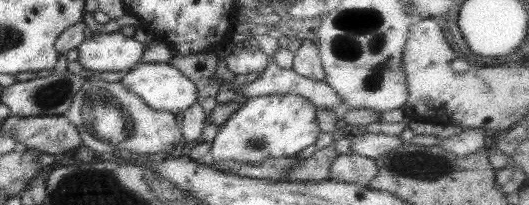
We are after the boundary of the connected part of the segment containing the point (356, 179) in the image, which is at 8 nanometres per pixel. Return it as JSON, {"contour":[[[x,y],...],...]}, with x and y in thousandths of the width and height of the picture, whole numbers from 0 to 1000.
{"contour":[[[675,751],[639,756],[622,810],[618,878],[654,888],[677,907],[694,907],[694,888],[711,849],[703,771],[688,771]]]}

